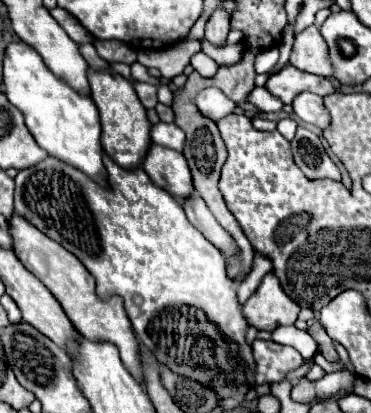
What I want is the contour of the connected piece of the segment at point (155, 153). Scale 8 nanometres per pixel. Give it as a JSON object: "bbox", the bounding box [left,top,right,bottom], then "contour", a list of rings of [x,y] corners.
{"bbox":[142,144,196,204],"contour":[[[152,144],[142,168],[158,188],[172,194],[180,204],[184,204],[184,198],[190,198],[196,192],[190,168],[180,152]]]}

